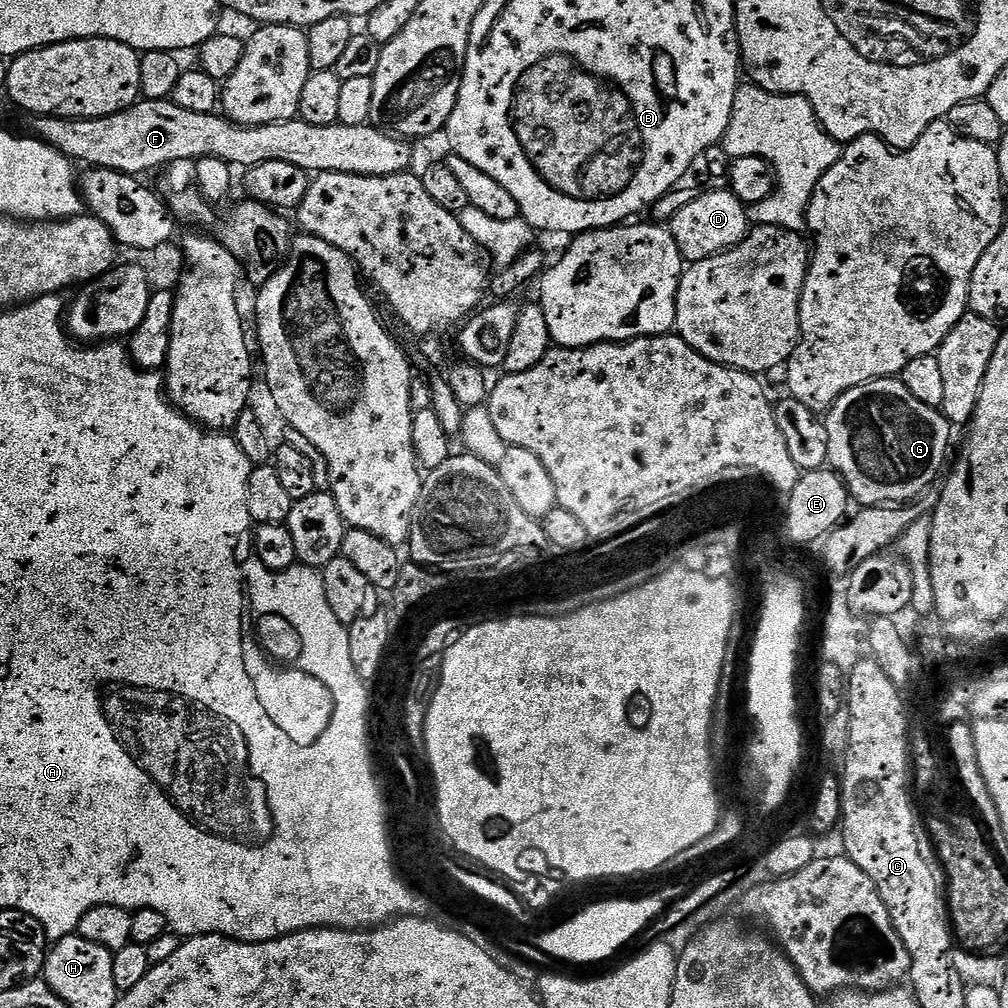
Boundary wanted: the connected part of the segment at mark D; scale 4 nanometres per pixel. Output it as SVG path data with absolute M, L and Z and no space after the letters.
M731 190L701 192L698 198L686 202L686 206L672 216L670 231L685 261L697 264L744 241L750 231L746 205Z

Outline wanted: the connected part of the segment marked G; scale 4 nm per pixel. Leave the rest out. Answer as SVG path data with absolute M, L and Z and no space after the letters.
M885 378L882 380L871 380L862 386L854 386L850 390L843 392L838 399L833 402L831 408L827 409L826 418L823 424L826 428L826 433L829 435L829 452L828 461L831 471L843 480L844 485L848 487L849 497L853 501L857 500L857 505L860 506L899 506L907 504L921 496L926 491L933 487L932 483L936 480L936 475L940 471L943 473L944 459L948 456L948 439L951 438L953 429L950 427L948 419L944 417L943 412L926 406L926 402L918 402L918 398L914 398L914 394L910 394L910 390L906 390L906 386L899 378Z

